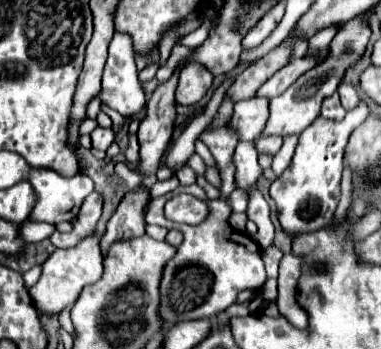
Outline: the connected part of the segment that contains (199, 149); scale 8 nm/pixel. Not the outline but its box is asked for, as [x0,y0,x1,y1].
[195,140,217,168]

